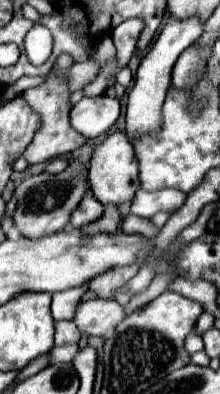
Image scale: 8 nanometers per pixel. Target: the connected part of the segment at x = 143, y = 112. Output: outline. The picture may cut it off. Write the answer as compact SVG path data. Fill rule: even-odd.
M196 17L184 19L184 21L176 21L170 19L166 23L166 27L162 29L162 33L158 35L156 43L152 45L152 49L148 51L148 55L142 59L138 73L136 73L136 81L132 85L132 89L128 91L128 111L126 111L126 133L132 139L138 137L146 137L150 133L158 133L162 127L162 105L166 99L166 91L170 87L170 73L172 67L178 59L178 55L188 49L198 37L202 35L202 23Z

